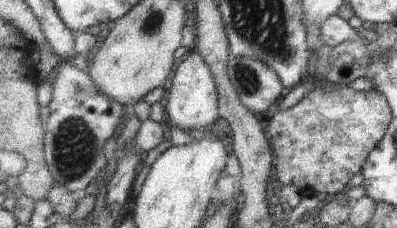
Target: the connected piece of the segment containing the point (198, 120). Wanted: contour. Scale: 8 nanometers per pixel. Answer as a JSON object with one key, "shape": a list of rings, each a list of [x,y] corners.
{"shape":[[[199,52],[181,55],[166,89],[167,93],[163,102],[166,121],[170,120],[174,126],[179,126],[183,131],[194,129],[201,131],[212,126],[218,118],[221,118],[219,92],[215,77],[208,67],[207,60]]]}

